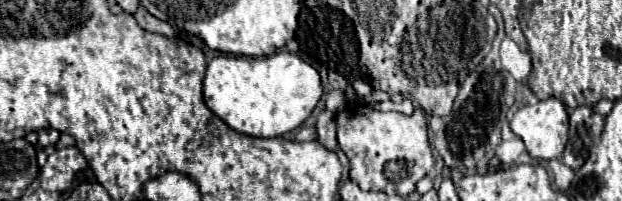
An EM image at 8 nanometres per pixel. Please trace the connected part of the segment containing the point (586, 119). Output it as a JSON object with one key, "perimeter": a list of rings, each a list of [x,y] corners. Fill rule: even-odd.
{"perimeter":[[[578,106],[570,114],[570,140],[562,154],[562,162],[578,170],[590,156],[590,148],[600,142],[604,118],[590,106]]]}

